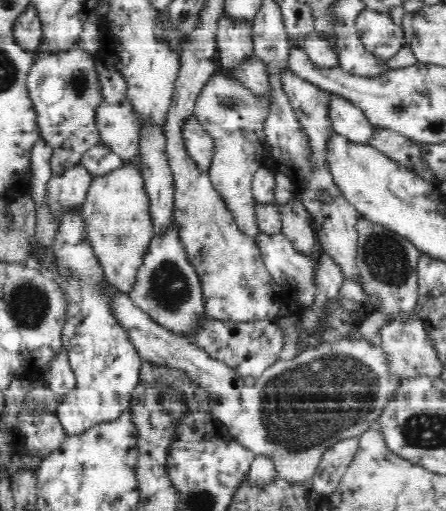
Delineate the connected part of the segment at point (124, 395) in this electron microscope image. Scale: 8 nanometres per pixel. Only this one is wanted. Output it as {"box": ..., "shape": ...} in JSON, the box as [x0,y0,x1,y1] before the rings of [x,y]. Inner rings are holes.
{"box":[51,214,145,437],"shape":[[[79,214],[65,216],[60,221],[60,228],[51,248],[59,258],[59,264],[65,270],[73,272],[71,279],[66,279],[64,275],[56,278],[70,299],[63,341],[77,378],[76,388],[60,399],[56,416],[67,436],[73,437],[87,432],[93,425],[113,421],[129,409],[132,393],[139,385],[145,361],[129,342],[127,332],[113,318],[105,294],[101,294],[101,290],[97,288],[97,283],[104,281],[104,277]]]}

